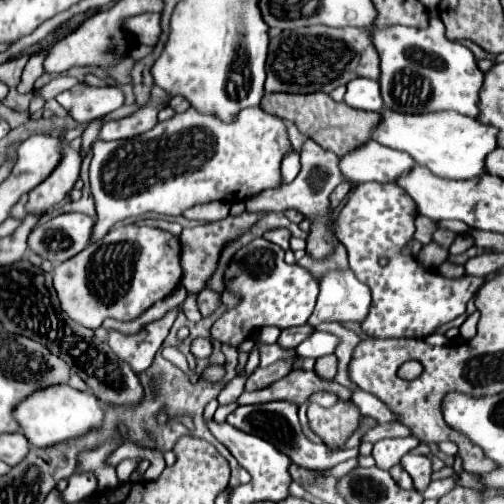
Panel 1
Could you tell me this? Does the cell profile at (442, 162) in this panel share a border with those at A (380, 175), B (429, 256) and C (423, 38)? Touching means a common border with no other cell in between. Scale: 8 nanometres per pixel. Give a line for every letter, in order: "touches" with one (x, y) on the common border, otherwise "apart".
A: touches (397, 149)
B: apart
C: touches (431, 113)

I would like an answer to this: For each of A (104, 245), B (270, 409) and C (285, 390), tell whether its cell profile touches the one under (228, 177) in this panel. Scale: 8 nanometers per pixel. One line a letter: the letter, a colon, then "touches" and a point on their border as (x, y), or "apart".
A: touches (106, 233)
B: apart
C: apart

